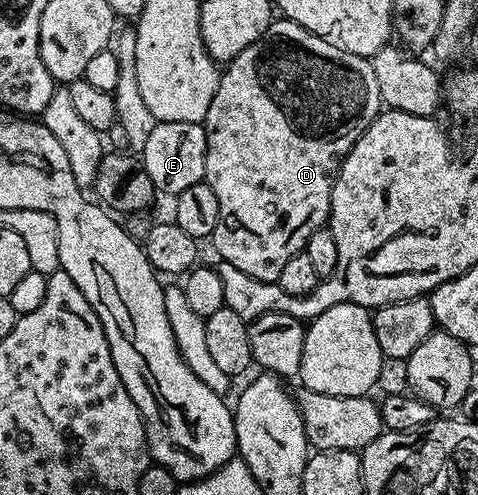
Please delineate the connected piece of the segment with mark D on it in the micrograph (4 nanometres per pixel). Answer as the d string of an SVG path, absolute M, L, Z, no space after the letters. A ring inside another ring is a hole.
M284 17L274 18L265 31L265 36L243 49L239 57L235 57L221 71L219 89L215 89L215 97L211 97L211 109L207 109L207 117L203 124L207 137L207 161L205 162L204 182L211 189L215 189L215 197L219 197L219 225L215 225L211 236L211 244L221 254L224 262L235 265L235 269L243 269L247 277L255 277L264 283L275 283L279 273L291 257L304 252L311 233L315 233L320 227L326 226L330 216L331 193L333 181L341 163L345 160L352 147L363 137L363 133L377 120L381 114L383 104L379 85L375 82L375 69L372 62L366 56L347 53L342 47L331 45L323 37L303 29L303 25L293 23Z

